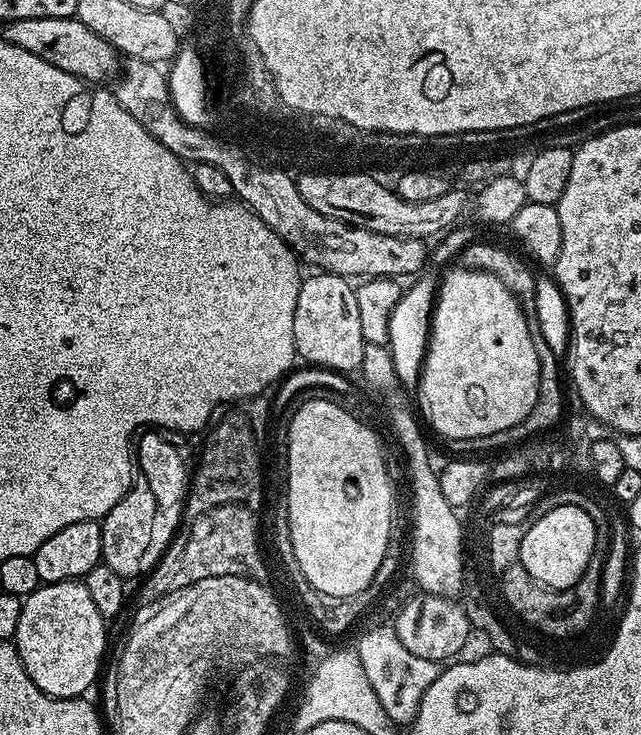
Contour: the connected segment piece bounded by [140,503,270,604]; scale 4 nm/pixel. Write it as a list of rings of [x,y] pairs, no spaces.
[[[224,504],[202,514],[187,523],[185,530],[179,531],[170,546],[158,557],[152,571],[143,579],[141,603],[155,603],[157,598],[174,590],[188,588],[202,578],[238,575],[256,581],[265,581],[268,568],[260,552],[258,520],[255,509],[245,504]]]

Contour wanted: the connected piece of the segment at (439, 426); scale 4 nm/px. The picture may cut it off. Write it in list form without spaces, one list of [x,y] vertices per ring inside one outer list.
[[[456,266],[456,269],[445,280],[442,280],[435,298],[427,356],[424,359],[423,371],[418,383],[418,391],[420,390],[418,412],[421,417],[428,416],[429,422],[432,423],[433,433],[447,437],[482,438],[486,434],[498,434],[502,430],[510,430],[510,426],[518,426],[526,418],[526,414],[534,410],[534,402],[538,398],[538,386],[540,385],[540,359],[538,350],[534,350],[533,329],[528,328],[527,319],[529,320],[529,317],[521,308],[519,300],[514,298],[514,294],[510,294],[510,290],[493,272],[481,272],[478,268]]]

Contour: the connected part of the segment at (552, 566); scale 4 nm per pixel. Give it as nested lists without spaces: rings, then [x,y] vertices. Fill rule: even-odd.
[[[576,504],[560,505],[527,525],[518,562],[539,584],[557,590],[572,588],[589,565],[594,542],[595,526],[586,510]]]

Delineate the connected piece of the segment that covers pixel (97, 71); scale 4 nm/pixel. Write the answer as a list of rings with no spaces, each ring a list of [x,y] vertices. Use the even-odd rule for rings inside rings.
[[[70,16],[12,20],[3,25],[2,38],[6,43],[18,46],[29,54],[35,54],[42,58],[42,62],[50,62],[50,66],[58,66],[58,70],[66,70],[66,74],[77,76],[85,82],[111,81],[122,64],[121,57],[110,42],[91,32],[82,21]]]

